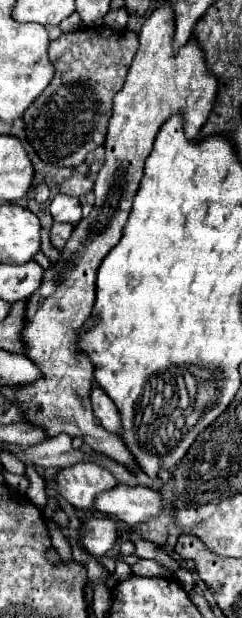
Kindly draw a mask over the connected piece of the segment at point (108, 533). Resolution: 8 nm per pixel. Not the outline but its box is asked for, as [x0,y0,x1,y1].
[80,518,120,556]

